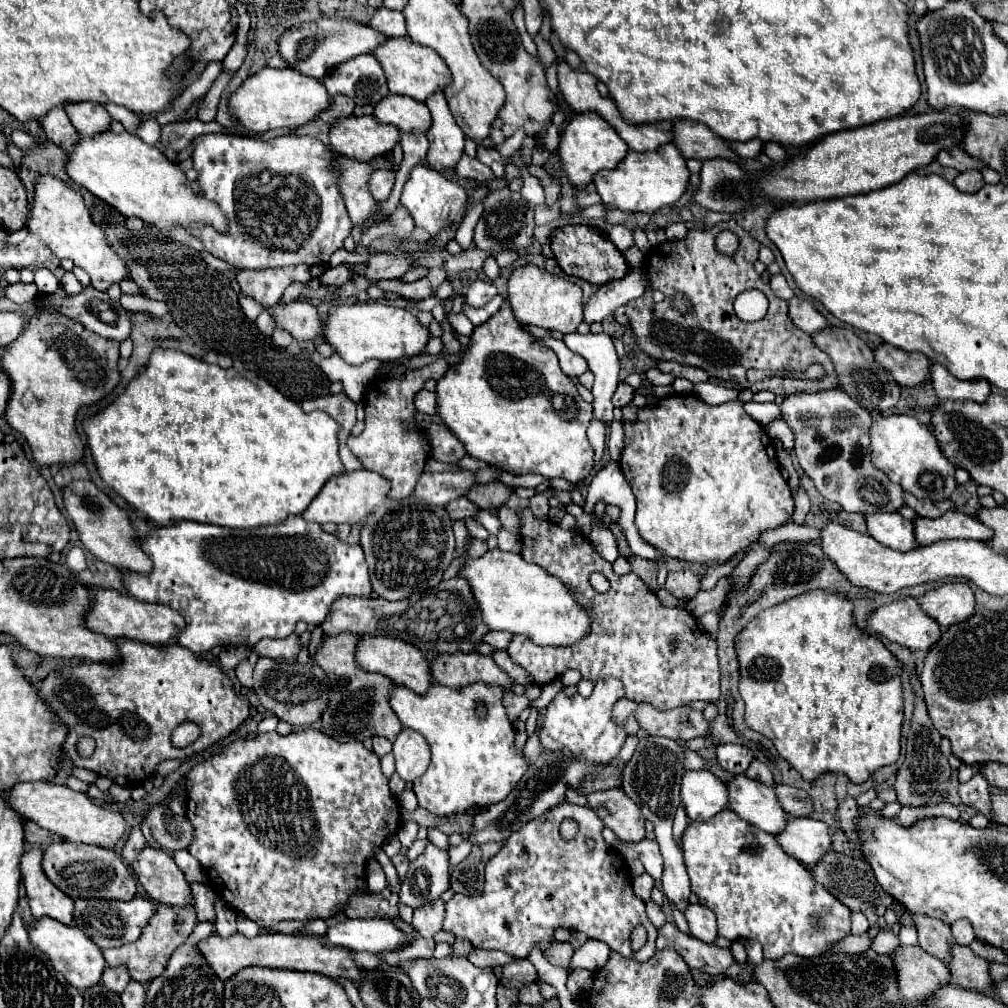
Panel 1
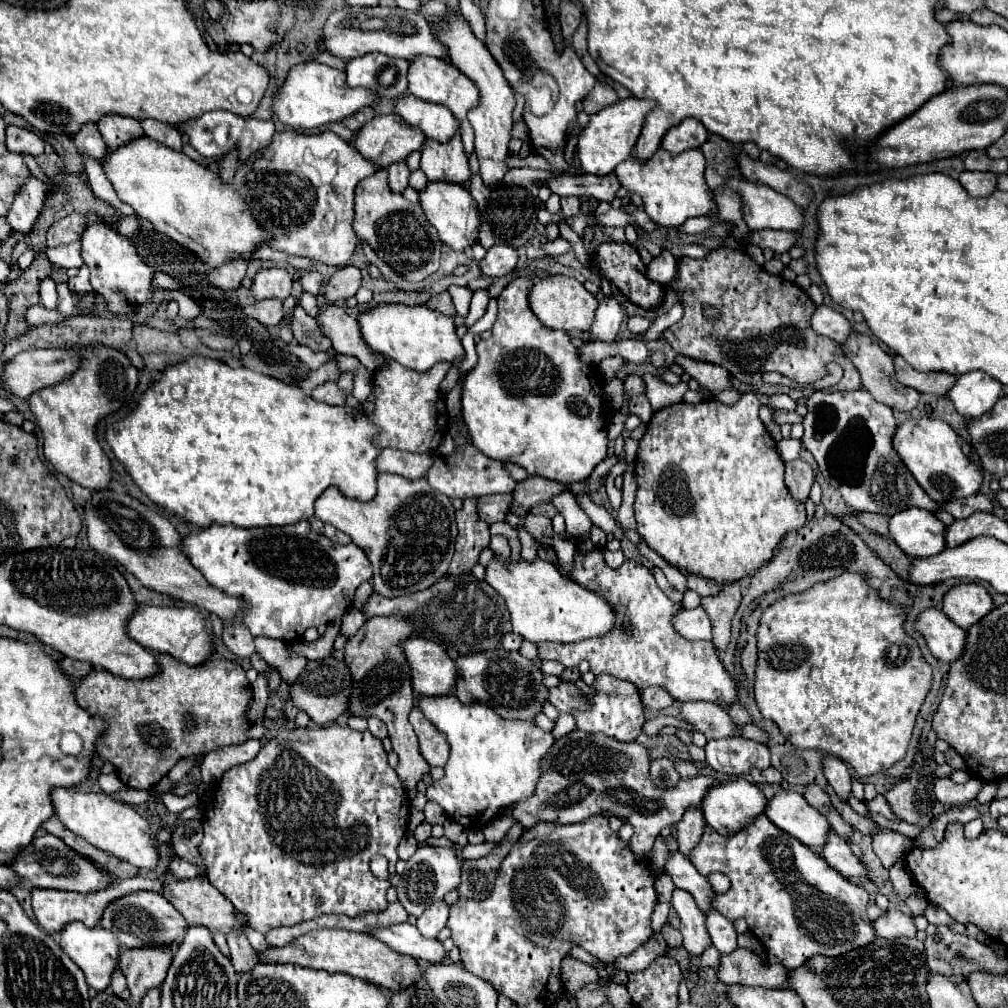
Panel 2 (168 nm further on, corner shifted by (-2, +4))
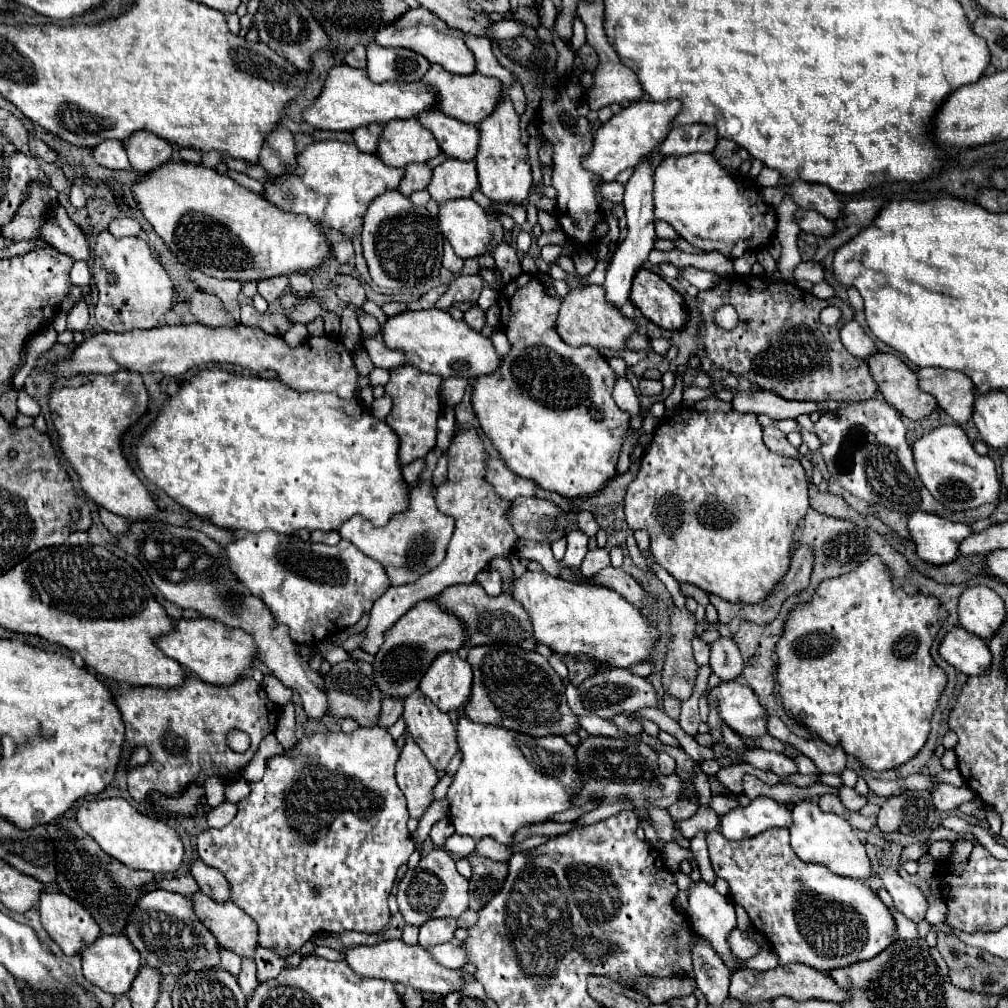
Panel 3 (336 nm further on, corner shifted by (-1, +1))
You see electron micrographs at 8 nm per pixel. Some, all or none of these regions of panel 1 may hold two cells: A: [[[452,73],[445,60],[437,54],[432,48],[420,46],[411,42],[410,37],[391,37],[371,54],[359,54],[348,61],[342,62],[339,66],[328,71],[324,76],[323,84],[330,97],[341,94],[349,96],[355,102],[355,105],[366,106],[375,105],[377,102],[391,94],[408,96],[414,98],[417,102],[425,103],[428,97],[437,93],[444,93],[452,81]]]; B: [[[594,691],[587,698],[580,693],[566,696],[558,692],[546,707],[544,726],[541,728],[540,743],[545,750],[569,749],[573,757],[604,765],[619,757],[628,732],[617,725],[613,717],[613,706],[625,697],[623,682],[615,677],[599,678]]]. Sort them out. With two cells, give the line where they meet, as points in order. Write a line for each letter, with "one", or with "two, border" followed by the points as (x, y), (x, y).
A: two, border (373, 53), (384, 72), (387, 88), (390, 92)
B: one

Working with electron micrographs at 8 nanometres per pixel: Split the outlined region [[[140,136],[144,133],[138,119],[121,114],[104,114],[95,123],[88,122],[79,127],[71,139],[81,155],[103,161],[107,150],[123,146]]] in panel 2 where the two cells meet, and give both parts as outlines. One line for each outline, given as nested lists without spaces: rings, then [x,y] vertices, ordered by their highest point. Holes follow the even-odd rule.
[[[104,114],[95,125],[109,149],[118,148],[134,138],[144,136],[138,119],[121,116],[121,114]]]
[[[88,122],[86,125],[79,127],[79,131],[75,131],[71,139],[81,155],[91,156],[98,161],[103,161],[107,150],[109,150],[96,129],[95,123]]]

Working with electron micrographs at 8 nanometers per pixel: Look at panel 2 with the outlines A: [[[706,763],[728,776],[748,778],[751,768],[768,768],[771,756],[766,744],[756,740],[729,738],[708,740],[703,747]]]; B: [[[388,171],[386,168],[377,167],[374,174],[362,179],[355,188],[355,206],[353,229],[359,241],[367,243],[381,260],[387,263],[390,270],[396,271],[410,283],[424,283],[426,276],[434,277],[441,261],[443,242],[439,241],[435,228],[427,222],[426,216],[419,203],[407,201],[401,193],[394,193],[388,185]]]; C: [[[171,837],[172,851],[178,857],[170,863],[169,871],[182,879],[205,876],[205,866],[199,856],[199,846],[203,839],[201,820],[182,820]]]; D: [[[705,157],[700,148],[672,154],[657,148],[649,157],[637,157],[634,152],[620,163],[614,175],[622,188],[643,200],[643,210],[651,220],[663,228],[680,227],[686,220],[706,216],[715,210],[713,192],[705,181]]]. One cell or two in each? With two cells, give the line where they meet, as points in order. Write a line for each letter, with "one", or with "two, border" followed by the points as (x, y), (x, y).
A: one
B: one
C: two, border (178, 857), (183, 857), (193, 862), (199, 868), (201, 874)
D: one

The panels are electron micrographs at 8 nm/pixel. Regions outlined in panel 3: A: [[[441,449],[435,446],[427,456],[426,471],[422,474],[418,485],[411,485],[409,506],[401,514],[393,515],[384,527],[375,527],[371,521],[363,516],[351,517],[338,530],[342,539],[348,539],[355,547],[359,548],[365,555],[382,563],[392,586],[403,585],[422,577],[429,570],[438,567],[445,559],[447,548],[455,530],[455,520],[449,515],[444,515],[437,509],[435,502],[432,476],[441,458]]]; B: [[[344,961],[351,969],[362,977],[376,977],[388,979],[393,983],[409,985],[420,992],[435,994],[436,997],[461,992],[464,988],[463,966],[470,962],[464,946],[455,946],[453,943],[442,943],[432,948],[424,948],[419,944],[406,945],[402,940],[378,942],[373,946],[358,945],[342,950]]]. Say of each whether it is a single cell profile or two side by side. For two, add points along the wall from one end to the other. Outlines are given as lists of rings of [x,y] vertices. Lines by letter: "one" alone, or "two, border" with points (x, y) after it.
A: one
B: two, border (428, 948), (427, 950), (440, 964), (461, 970)

